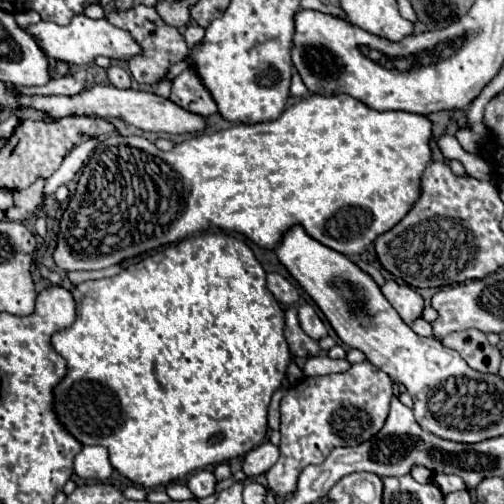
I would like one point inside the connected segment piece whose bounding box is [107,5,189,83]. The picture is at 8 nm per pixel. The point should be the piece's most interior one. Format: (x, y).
(161, 46)

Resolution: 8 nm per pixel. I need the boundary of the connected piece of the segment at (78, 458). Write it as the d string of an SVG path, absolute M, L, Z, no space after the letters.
M99 445L83 447L73 459L73 469L77 477L93 479L93 481L105 481L113 471L107 449Z

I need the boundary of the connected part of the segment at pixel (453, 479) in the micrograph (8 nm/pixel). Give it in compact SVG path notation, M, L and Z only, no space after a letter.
M435 475L433 477L433 483L437 483L437 487L441 489L443 495L447 493L453 493L453 491L461 491L461 489L467 489L463 479L457 477L457 475Z

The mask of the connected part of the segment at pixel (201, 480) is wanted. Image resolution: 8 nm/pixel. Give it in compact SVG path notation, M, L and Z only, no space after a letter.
M203 469L203 471L197 471L197 473L193 473L193 475L189 477L187 487L191 489L191 493L193 493L195 497L203 499L203 497L209 497L209 495L215 493L215 483L217 483L215 475L213 475L211 471L205 471L205 469Z

